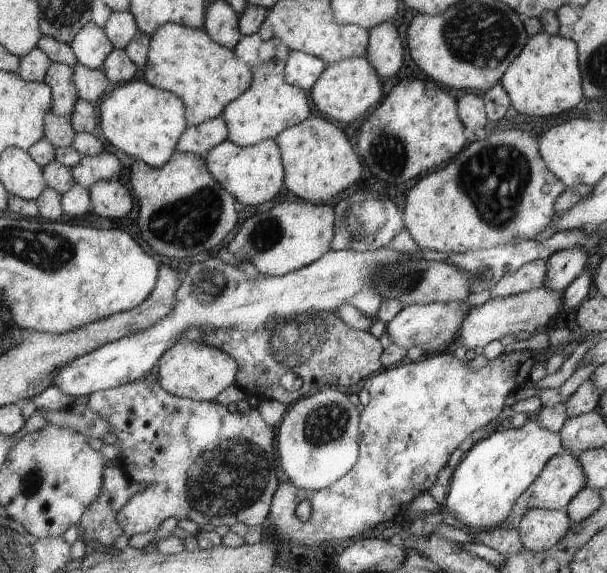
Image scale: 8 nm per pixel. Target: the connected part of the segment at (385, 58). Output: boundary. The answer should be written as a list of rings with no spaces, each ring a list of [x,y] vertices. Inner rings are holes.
[[[384,22],[370,30],[371,42],[367,60],[382,78],[394,76],[404,64],[404,44],[392,22]]]

